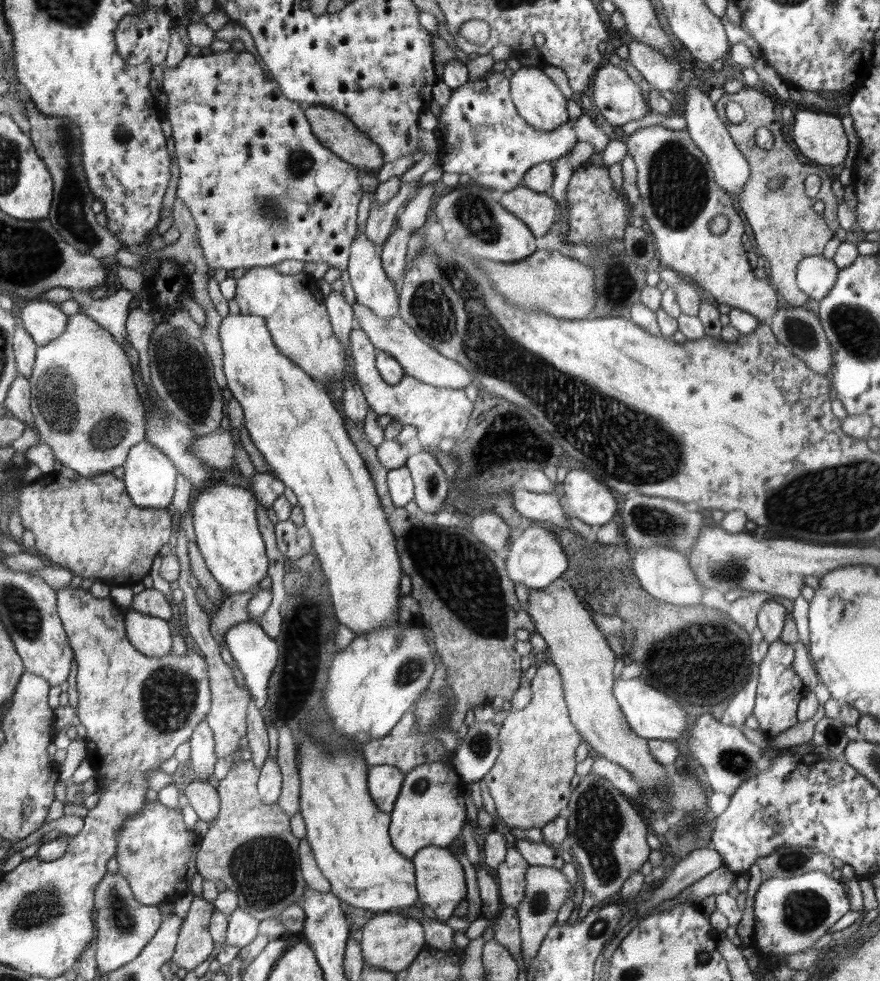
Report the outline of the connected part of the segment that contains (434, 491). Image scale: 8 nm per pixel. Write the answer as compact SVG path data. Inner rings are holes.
M424 449L406 460L414 483L414 502L418 505L419 515L431 517L442 510L448 496L449 480L434 455Z

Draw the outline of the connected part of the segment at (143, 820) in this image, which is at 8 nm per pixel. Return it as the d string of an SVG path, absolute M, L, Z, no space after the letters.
M159 801L147 802L140 814L122 824L117 840L118 872L126 878L137 900L145 906L173 902L186 893L197 873L196 858L200 837L188 831L180 810L171 810Z

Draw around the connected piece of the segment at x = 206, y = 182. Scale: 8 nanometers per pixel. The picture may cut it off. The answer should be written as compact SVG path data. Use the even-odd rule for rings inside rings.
M232 48L222 52L212 52L210 55L191 57L187 54L178 64L178 68L166 68L163 72L163 94L168 96L168 109L163 111L163 117L170 121L172 138L176 148L175 156L180 169L180 179L176 196L189 208L197 228L199 244L204 258L212 270L224 268L274 267L284 260L300 260L302 262L326 262L329 268L338 268L340 272L347 270L350 257L350 243L356 235L358 203L363 190L358 183L358 168L344 162L334 151L326 148L317 140L310 123L304 114L304 105L298 101L289 100L282 94L278 81L267 78L262 66L254 55L248 51L238 52Z

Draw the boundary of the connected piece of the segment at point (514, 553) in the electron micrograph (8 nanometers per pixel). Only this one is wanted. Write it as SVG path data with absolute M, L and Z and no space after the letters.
M534 521L534 526L515 533L512 545L504 555L508 579L532 590L548 589L568 568L567 554L562 550L556 534L546 530L546 526L541 526L541 523L544 522Z

